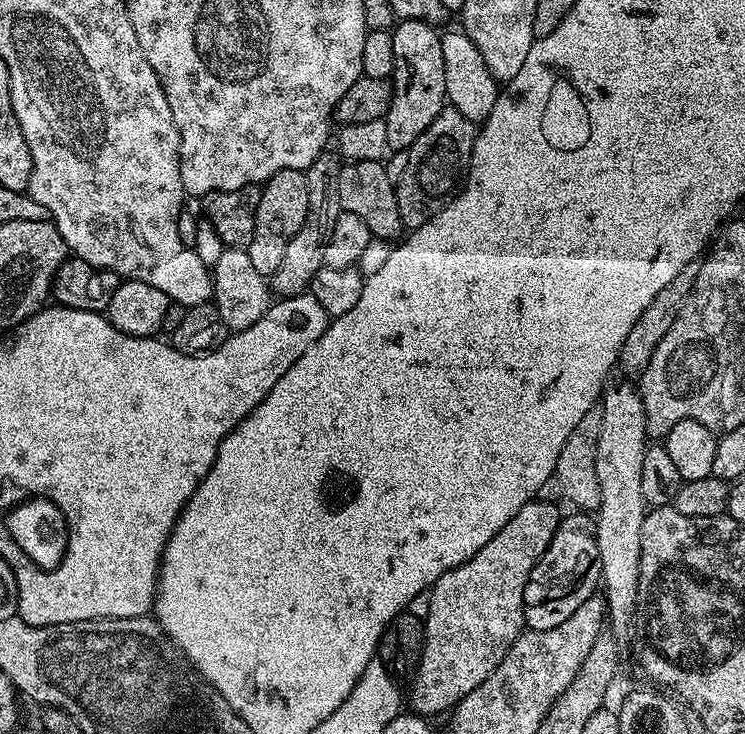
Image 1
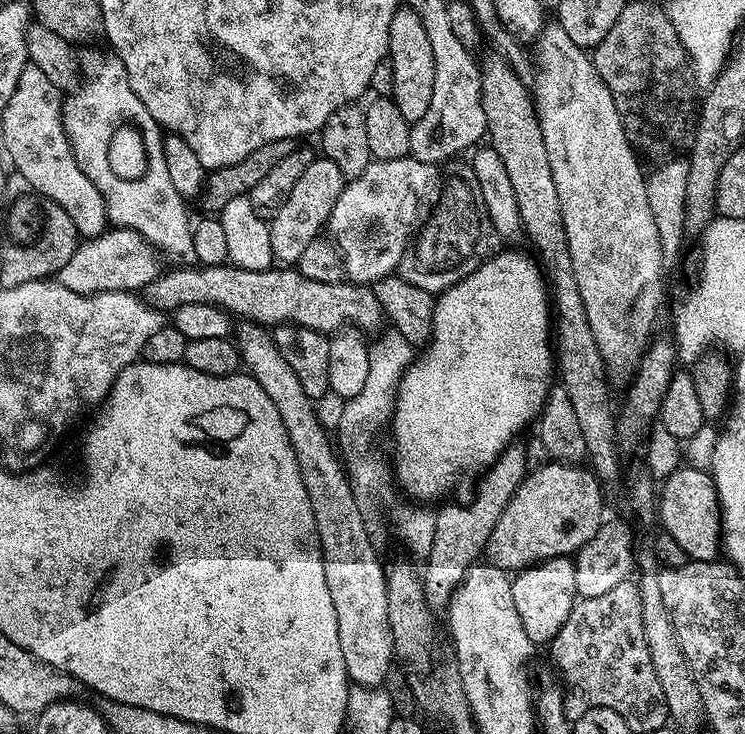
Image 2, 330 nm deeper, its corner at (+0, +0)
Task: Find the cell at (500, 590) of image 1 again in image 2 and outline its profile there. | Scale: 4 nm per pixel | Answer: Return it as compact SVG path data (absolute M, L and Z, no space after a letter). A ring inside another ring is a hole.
M547 462L541 468L533 467L528 475L524 477L524 481L518 486L518 490L514 490L514 494L510 498L510 502L506 506L506 510L502 510L502 518L498 518L498 526L494 526L494 534L490 534L488 546L486 549L487 563L493 564L495 568L503 568L509 574L515 574L523 569L531 568L533 564L538 564L542 560L552 560L556 556L571 557L579 552L582 546L586 546L586 542L590 542L590 538L594 538L594 534L598 534L600 525L605 523L604 516L604 496L600 493L602 488L601 481L597 480L596 473L587 467L581 466L576 462Z

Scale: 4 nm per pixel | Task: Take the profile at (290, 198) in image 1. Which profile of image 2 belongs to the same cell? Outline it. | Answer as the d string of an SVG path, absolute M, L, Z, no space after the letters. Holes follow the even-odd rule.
M314 158L302 178L298 178L294 190L290 190L290 198L282 205L282 210L274 214L268 225L270 230L270 250L273 261L284 266L299 265L302 254L310 242L314 242L325 231L330 214L334 210L334 202L342 194L346 177L334 162L323 158ZM321 231L321 232L320 232Z

